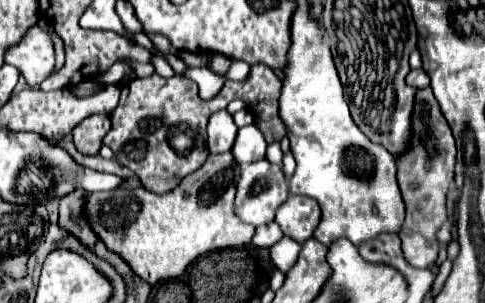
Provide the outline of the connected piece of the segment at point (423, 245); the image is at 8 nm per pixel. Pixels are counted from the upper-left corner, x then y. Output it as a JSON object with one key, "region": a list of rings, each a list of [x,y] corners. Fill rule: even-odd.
{"region":[[[430,86],[418,90],[416,94],[412,132],[414,134],[410,150],[398,158],[398,186],[406,204],[406,220],[398,236],[402,240],[402,252],[408,264],[412,264],[414,268],[432,268],[440,252],[440,246],[436,242],[436,230],[448,218],[446,194],[450,182],[454,180],[456,142]]]}

